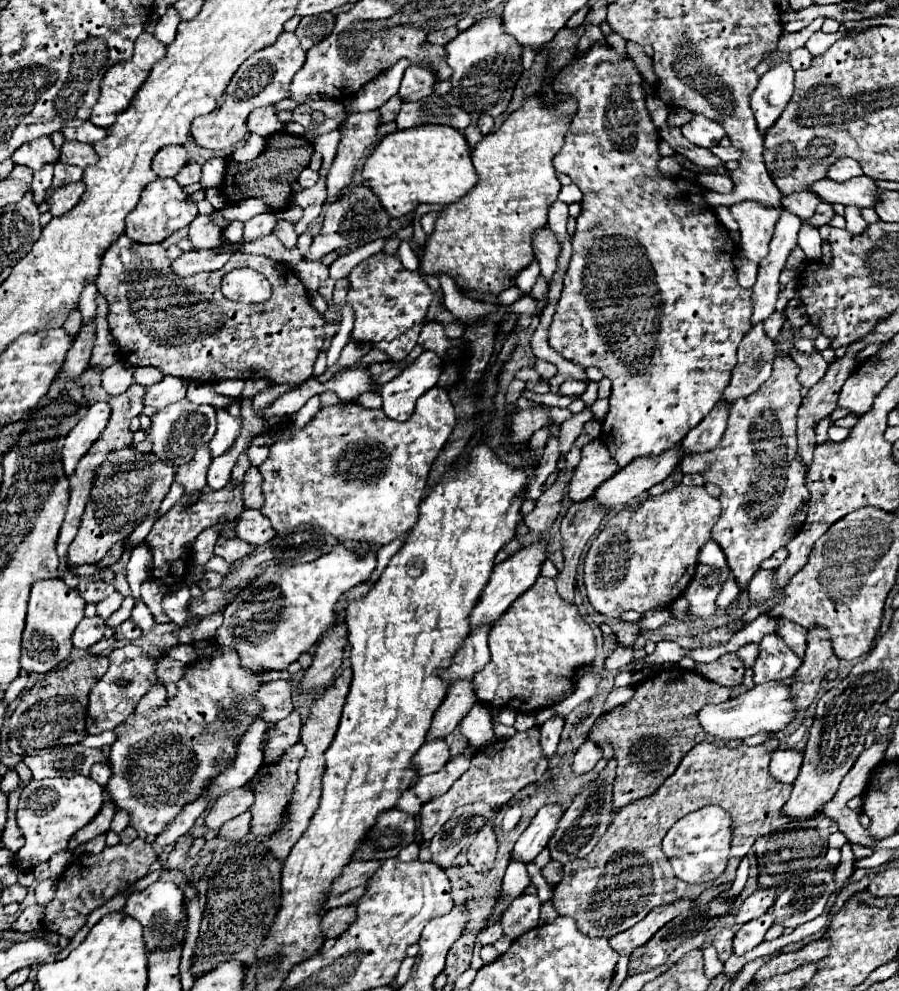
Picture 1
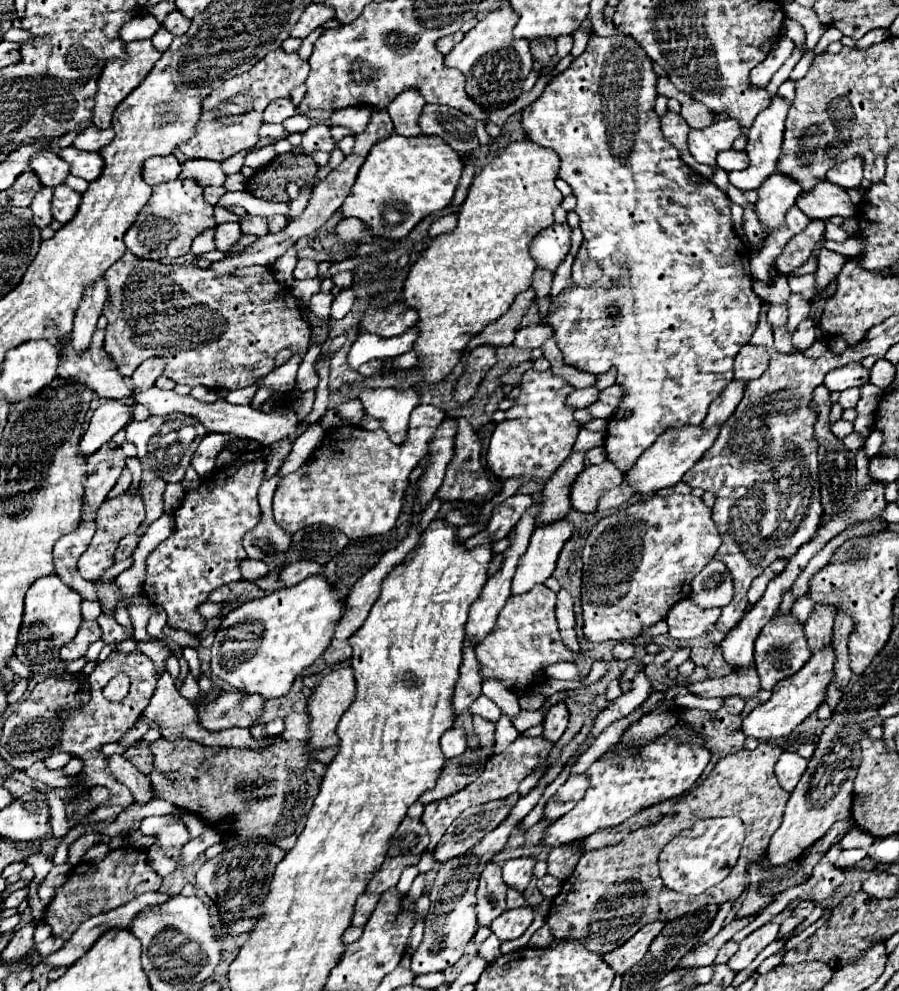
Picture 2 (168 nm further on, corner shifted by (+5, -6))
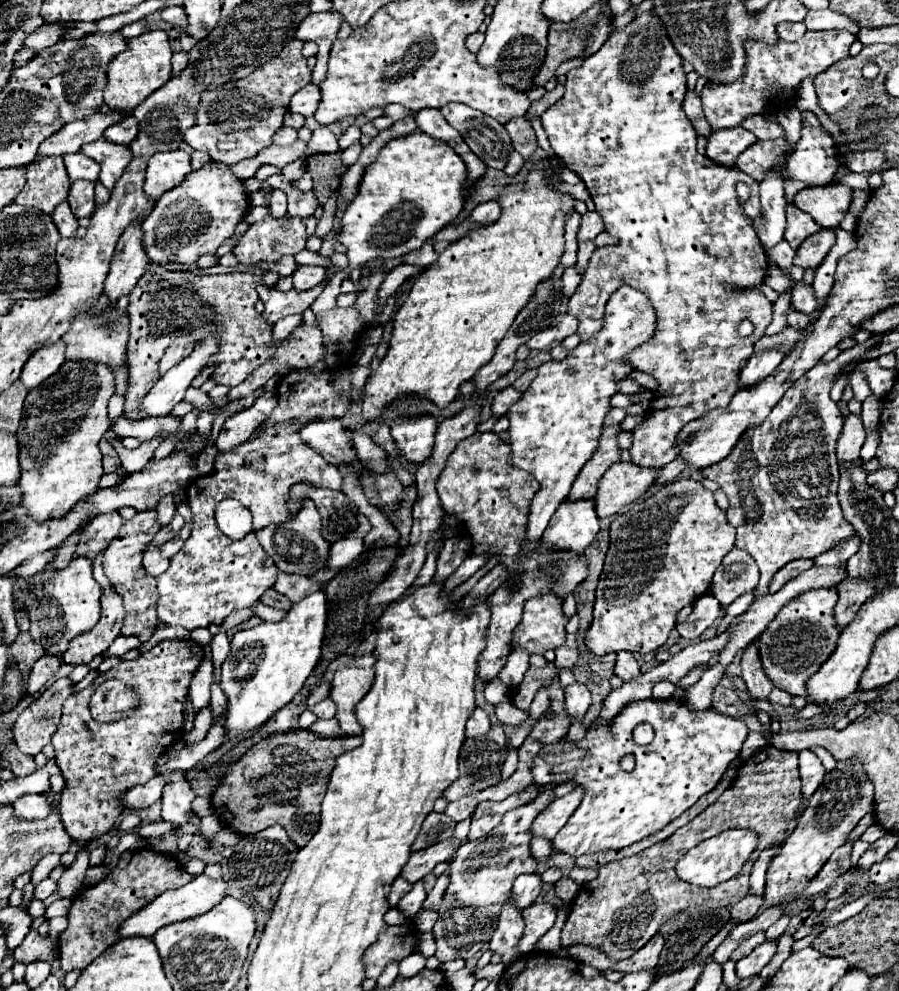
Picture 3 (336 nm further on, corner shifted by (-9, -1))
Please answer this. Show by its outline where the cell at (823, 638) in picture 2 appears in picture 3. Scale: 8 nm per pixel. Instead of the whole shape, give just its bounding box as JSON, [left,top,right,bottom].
[834,578,874,630]

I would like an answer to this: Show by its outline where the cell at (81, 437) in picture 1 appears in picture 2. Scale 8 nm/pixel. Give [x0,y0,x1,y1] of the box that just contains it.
[80,401,134,457]

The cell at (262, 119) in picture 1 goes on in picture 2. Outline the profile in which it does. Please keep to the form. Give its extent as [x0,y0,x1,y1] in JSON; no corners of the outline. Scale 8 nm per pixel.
[264,97,298,123]

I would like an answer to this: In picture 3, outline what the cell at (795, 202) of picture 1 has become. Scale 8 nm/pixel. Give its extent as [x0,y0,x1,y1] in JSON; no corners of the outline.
[784,204,820,250]

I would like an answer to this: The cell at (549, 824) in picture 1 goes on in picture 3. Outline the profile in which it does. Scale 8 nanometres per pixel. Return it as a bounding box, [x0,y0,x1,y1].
[514,872,542,910]

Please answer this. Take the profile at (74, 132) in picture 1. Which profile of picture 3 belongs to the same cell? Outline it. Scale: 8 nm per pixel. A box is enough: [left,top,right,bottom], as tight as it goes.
[102,116,138,146]

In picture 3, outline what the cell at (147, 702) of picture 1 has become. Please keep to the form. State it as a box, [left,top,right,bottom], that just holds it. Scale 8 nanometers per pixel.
[212,730,362,848]

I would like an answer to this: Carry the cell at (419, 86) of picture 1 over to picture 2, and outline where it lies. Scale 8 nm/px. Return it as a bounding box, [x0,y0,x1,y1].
[388,89,426,137]

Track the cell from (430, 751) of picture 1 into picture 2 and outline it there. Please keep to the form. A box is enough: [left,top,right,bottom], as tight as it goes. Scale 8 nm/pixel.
[440,727,466,759]

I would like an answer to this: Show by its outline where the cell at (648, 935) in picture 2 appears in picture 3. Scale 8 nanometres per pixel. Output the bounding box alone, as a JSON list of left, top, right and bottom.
[608,934,664,974]

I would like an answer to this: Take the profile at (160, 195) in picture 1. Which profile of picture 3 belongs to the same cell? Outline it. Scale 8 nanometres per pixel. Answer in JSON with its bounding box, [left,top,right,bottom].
[142,162,248,264]

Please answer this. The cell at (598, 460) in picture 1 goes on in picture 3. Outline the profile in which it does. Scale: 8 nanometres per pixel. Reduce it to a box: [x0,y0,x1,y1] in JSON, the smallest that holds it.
[594,462,658,518]

